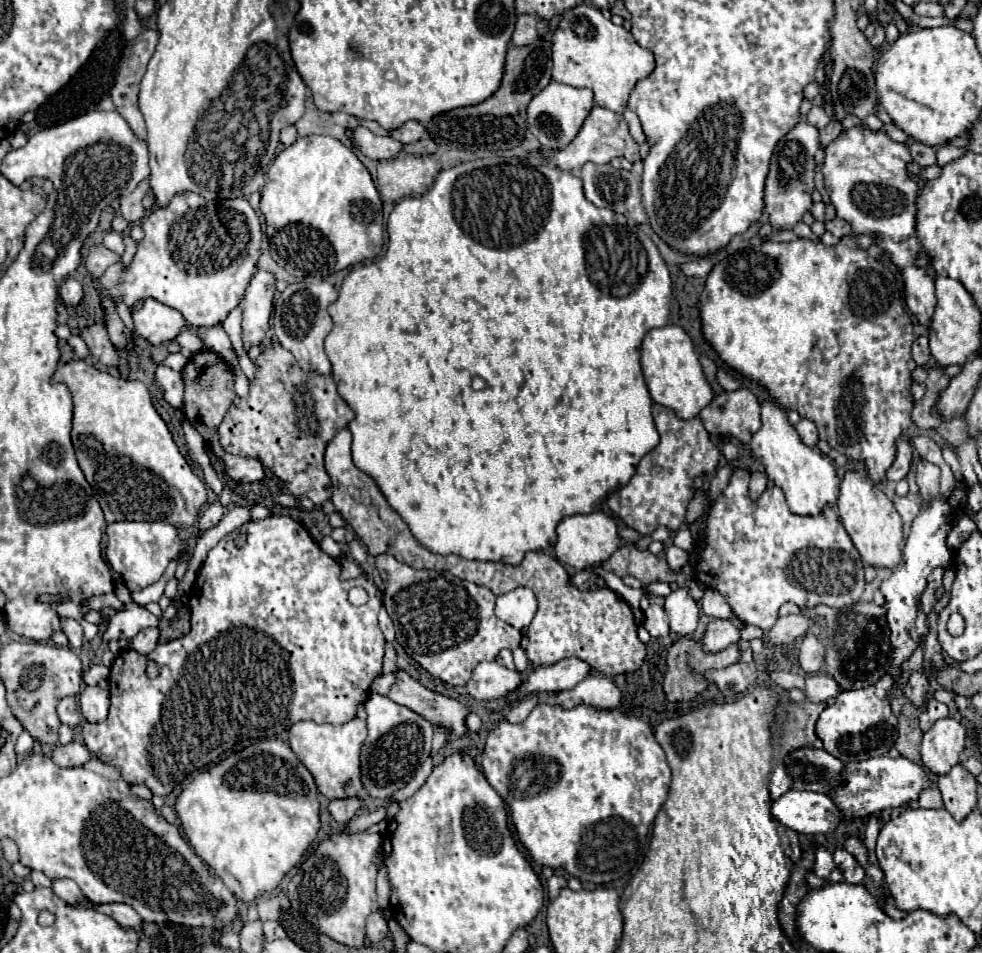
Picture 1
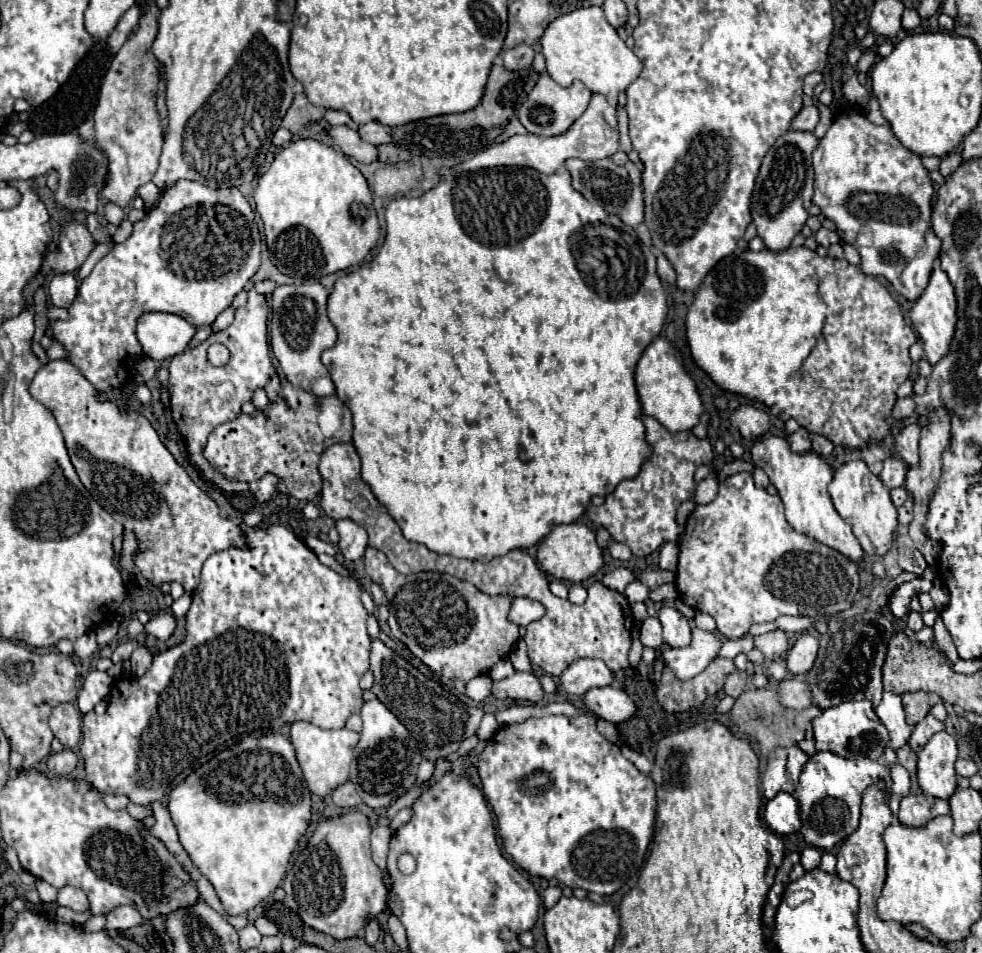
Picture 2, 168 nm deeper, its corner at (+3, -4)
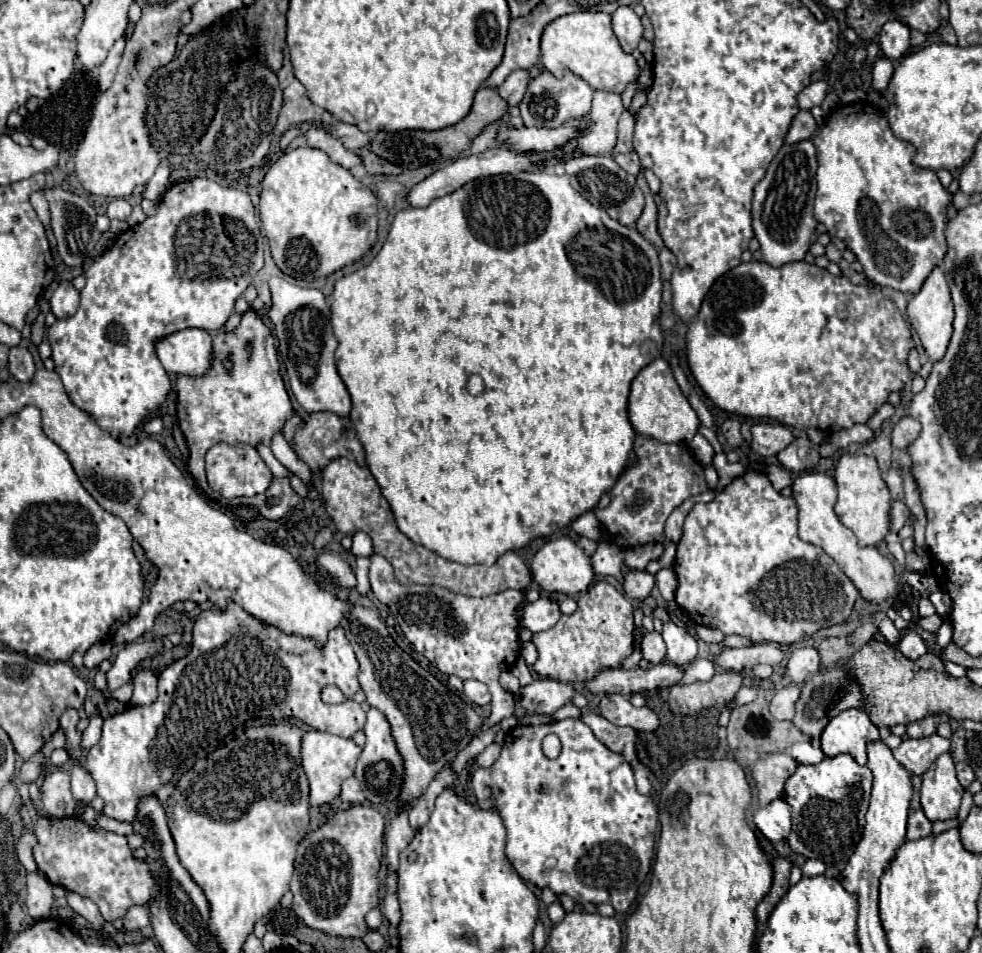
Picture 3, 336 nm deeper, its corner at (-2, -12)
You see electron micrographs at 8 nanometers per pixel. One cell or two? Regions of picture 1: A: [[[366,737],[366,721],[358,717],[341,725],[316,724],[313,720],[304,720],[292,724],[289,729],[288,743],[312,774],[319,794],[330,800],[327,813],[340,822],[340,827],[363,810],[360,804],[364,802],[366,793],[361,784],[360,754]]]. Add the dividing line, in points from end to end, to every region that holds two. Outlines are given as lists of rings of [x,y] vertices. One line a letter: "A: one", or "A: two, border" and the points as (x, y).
A: two, border (363, 798), (360, 796), (345, 796), (330, 801)

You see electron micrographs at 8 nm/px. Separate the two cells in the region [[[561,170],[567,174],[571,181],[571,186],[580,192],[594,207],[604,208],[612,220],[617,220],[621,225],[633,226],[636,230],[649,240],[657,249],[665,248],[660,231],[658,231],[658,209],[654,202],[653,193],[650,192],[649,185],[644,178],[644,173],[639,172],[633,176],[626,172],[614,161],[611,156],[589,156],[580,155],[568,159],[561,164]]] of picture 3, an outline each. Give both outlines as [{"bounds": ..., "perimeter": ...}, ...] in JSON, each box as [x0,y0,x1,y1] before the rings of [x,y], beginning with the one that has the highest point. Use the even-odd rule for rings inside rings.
[{"bounds":[561,155,645,226],"perimeter":[[[580,155],[568,159],[561,164],[561,170],[567,174],[571,186],[580,192],[594,207],[604,208],[612,220],[617,220],[621,225],[633,226],[636,220],[642,215],[645,205],[645,197],[640,191],[636,176],[626,172],[614,161],[611,156],[589,156]]]},{"bounds":[635,172,665,248],"perimeter":[[[639,172],[638,175],[636,175],[636,180],[640,191],[644,194],[645,205],[642,215],[635,222],[635,228],[640,232],[640,234],[642,234],[642,236],[644,236],[644,238],[646,238],[646,240],[649,240],[655,248],[665,248],[660,231],[658,231],[657,204],[654,202],[653,193],[650,192],[651,190],[646,182],[646,178],[644,178],[644,173]]]}]

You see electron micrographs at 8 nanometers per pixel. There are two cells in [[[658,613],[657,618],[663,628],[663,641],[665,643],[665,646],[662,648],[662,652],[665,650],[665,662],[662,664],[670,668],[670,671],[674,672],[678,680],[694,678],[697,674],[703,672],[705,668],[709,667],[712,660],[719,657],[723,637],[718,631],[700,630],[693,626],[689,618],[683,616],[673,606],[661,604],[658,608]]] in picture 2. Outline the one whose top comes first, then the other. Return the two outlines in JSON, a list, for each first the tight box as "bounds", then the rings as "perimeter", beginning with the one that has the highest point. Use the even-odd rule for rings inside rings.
[{"bounds":[657,604,693,648],"perimeter":[[[661,604],[658,608],[657,618],[663,628],[663,641],[665,646],[682,648],[688,646],[692,639],[693,624],[681,614],[677,608]]]},{"bounds":[662,626,723,680],"perimeter":[[[693,626],[692,639],[688,646],[682,648],[663,646],[665,662],[662,664],[670,668],[678,680],[689,680],[703,672],[712,660],[719,657],[722,641],[723,637],[718,631],[709,632]]]}]

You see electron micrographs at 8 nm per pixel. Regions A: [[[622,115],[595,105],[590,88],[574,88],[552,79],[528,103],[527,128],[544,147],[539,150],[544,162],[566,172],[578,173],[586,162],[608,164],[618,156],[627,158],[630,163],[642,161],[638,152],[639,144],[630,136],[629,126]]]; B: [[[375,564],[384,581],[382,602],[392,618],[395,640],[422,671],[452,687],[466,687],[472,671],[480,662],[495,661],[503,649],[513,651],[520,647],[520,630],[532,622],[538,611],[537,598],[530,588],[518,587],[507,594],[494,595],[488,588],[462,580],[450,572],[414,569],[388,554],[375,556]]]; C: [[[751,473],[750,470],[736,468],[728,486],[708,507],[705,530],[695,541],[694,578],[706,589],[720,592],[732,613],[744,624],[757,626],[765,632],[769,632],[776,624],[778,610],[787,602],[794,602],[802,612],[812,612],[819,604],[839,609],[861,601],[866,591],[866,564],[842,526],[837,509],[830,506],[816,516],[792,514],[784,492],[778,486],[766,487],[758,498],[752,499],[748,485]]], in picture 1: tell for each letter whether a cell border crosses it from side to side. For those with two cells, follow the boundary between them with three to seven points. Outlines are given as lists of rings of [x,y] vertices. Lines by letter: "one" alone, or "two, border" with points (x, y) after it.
A: two, border (595, 105), (583, 119), (576, 135), (567, 144), (559, 148), (544, 148)
B: two, border (497, 595), (494, 612), (503, 621), (510, 623), (519, 631)
C: one

